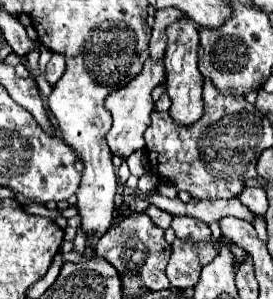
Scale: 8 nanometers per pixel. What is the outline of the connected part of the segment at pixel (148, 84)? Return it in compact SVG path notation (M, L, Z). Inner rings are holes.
M148 60L146 68L142 70L140 76L136 76L126 88L110 92L110 96L106 98L104 106L112 114L112 128L106 134L106 142L110 144L110 154L112 156L116 154L120 158L126 158L132 152L144 148L144 138L142 136L144 136L144 130L150 126L150 114L154 110L152 90L160 84L162 78L164 78L164 64L162 64L162 60L158 60L158 62Z

